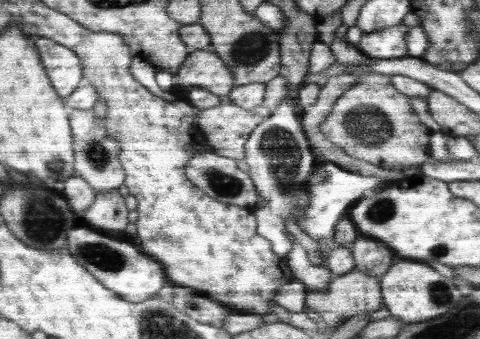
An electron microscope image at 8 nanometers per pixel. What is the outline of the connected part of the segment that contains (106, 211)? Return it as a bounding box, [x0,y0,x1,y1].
[83,191,128,231]

